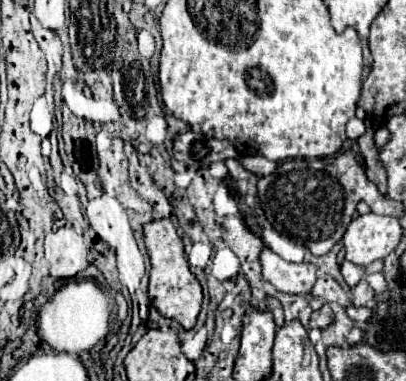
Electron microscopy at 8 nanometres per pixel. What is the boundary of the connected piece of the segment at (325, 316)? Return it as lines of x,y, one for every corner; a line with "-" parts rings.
325,303
319,311
313,311
311,321
309,321
309,327
311,327
311,329
313,329
313,327
325,329
325,327
329,327
331,323
333,323
333,311
331,311
331,307

